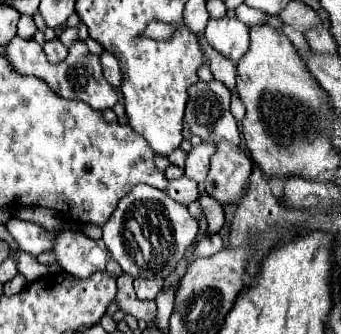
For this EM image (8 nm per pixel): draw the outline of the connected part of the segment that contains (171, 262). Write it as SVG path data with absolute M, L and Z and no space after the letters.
M136 185L124 199L120 199L116 211L102 225L110 255L120 263L124 273L132 277L168 277L178 261L182 259L186 247L198 237L198 223L188 213L186 205L174 201L166 191L148 185Z

